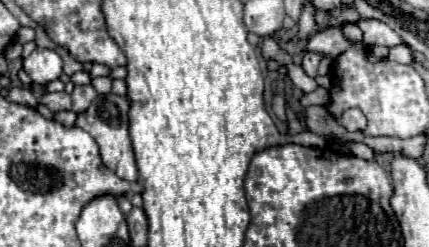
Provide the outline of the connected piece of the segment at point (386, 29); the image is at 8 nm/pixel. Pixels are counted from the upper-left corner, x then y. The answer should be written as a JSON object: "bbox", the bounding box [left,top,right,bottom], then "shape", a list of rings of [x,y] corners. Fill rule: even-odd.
{"bbox":[356,18,402,48],"shape":[[[360,18],[356,26],[362,30],[362,44],[366,48],[374,44],[388,46],[388,48],[402,44],[402,38],[390,26],[386,26],[384,22],[378,22],[376,18]]]}

